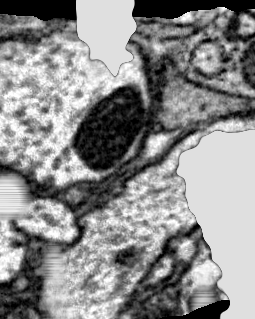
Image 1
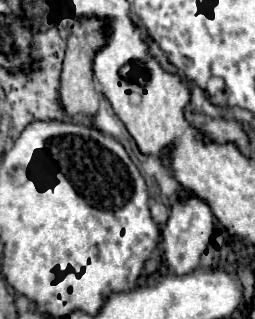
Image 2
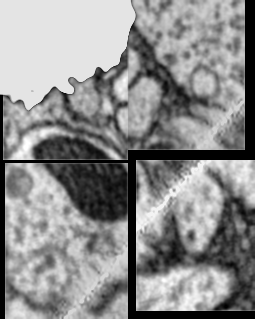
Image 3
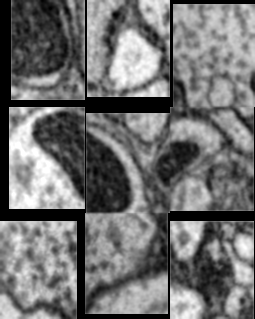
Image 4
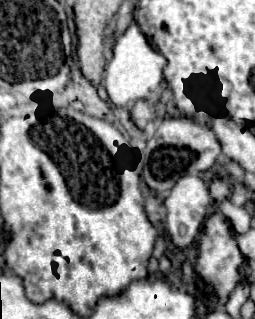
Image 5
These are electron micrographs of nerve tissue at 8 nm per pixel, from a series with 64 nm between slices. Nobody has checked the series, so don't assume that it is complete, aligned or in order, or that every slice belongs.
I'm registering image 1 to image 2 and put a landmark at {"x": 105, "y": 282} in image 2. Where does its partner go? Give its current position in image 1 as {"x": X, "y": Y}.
{"x": 8, "y": 137}

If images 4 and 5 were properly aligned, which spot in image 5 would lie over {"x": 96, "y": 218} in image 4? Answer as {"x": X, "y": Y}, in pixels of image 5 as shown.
{"x": 99, "y": 224}

